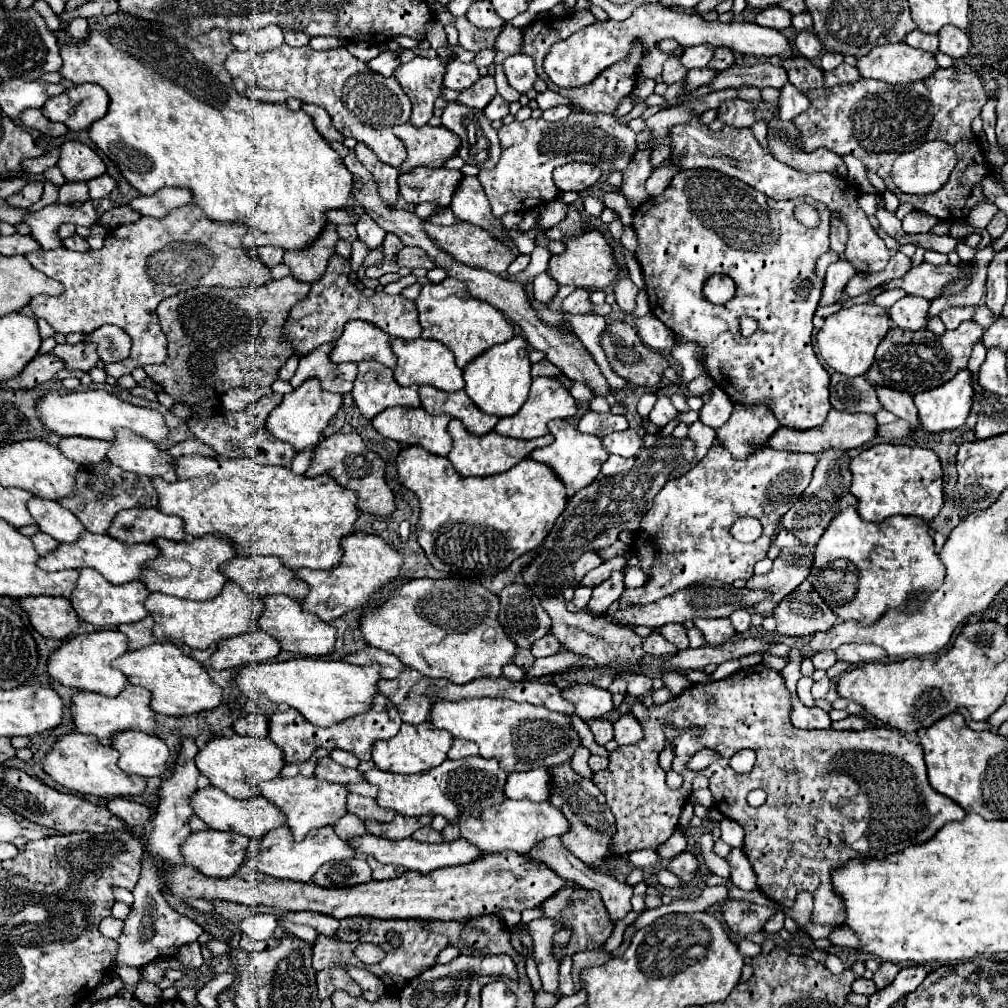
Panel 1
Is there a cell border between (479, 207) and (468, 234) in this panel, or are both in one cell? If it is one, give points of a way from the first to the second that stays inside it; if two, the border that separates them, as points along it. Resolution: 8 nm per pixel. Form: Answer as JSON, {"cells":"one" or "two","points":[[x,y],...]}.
{"cells":"two","points":[[458,221],[468,222],[469,224],[487,229],[495,237],[495,240],[507,245],[507,248],[511,249]]}

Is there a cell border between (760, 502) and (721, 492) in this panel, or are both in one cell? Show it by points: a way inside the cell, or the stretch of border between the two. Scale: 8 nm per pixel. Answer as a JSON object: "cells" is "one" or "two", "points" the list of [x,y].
{"cells":"one","points":[[757,494]]}

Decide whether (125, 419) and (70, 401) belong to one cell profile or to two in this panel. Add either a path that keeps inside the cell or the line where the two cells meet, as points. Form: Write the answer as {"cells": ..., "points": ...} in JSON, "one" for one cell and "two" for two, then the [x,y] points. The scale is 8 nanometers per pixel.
{"cells":"one","points":[[98,415]]}

